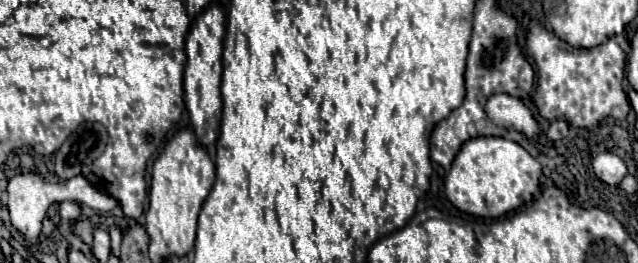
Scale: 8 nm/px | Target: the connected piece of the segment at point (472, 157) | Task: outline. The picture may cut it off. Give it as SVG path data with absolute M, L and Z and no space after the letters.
M478 136L462 144L446 176L446 196L462 212L500 218L530 202L540 184L540 164L516 142L502 136Z

